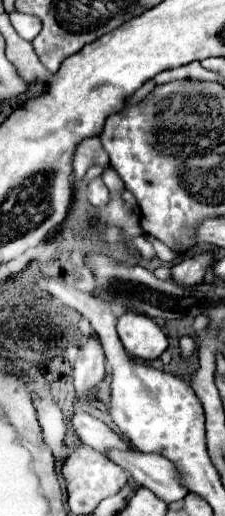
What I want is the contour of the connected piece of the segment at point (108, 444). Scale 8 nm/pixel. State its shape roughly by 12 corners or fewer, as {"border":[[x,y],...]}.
{"border":[[87,412],[73,414],[83,444],[107,452],[129,448],[107,424]]}

